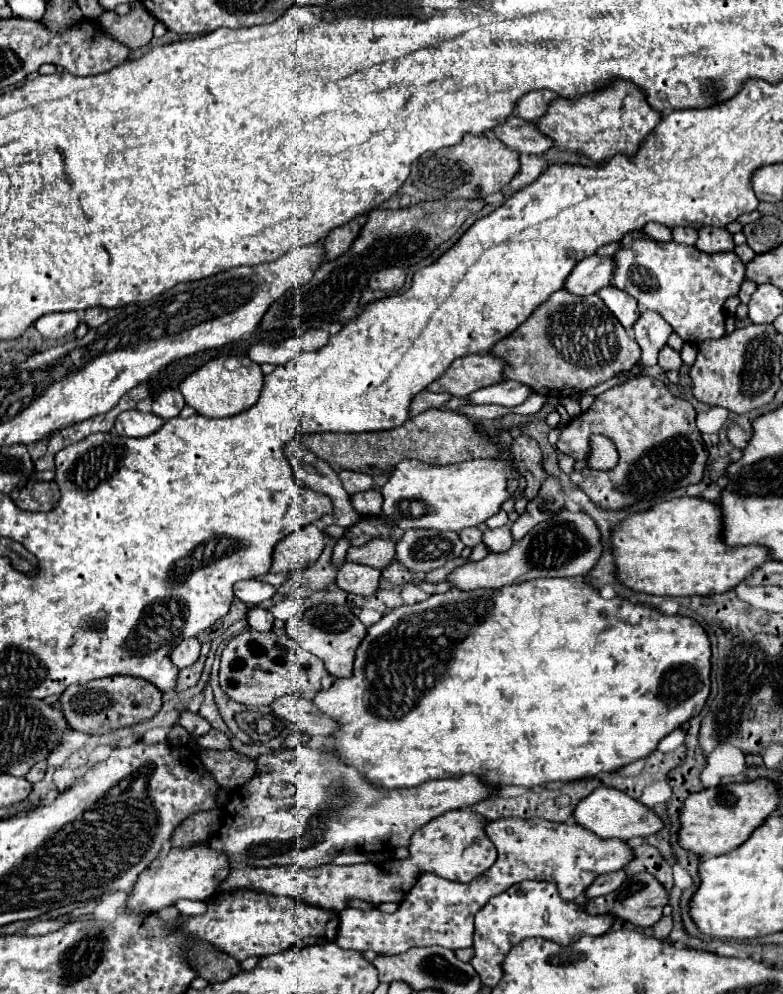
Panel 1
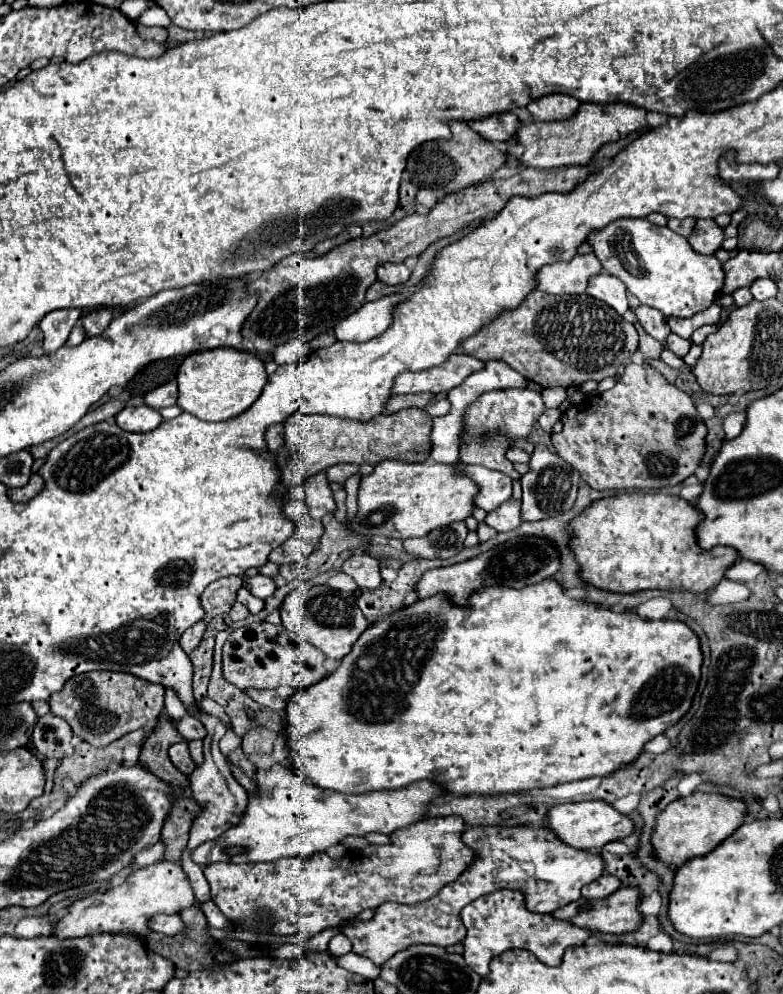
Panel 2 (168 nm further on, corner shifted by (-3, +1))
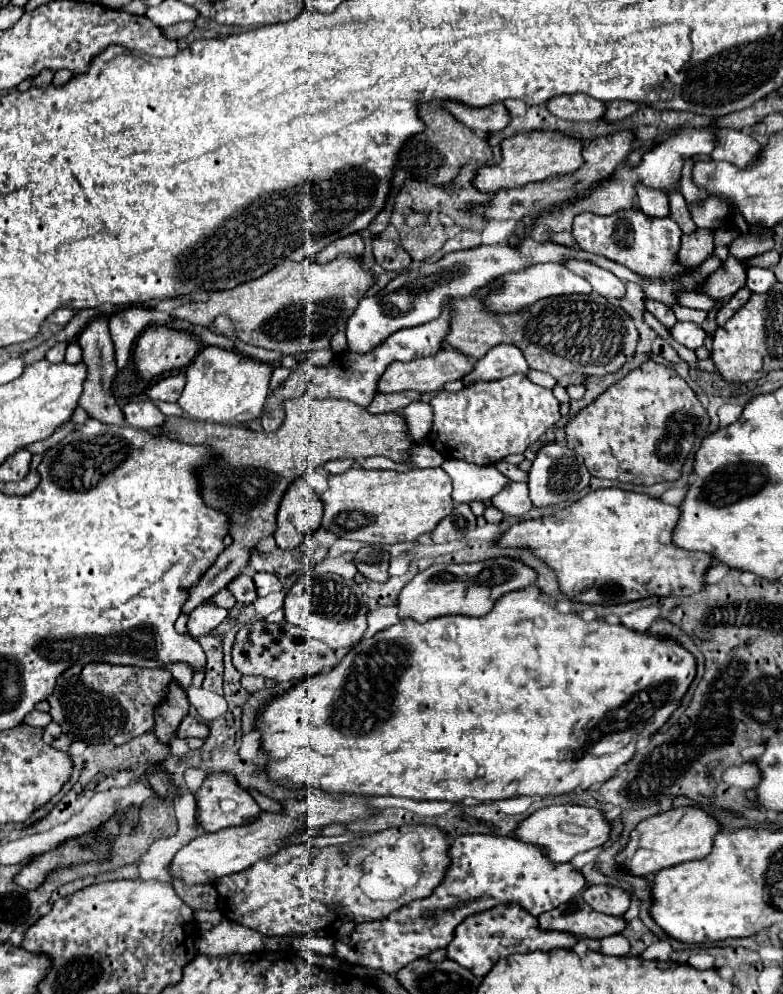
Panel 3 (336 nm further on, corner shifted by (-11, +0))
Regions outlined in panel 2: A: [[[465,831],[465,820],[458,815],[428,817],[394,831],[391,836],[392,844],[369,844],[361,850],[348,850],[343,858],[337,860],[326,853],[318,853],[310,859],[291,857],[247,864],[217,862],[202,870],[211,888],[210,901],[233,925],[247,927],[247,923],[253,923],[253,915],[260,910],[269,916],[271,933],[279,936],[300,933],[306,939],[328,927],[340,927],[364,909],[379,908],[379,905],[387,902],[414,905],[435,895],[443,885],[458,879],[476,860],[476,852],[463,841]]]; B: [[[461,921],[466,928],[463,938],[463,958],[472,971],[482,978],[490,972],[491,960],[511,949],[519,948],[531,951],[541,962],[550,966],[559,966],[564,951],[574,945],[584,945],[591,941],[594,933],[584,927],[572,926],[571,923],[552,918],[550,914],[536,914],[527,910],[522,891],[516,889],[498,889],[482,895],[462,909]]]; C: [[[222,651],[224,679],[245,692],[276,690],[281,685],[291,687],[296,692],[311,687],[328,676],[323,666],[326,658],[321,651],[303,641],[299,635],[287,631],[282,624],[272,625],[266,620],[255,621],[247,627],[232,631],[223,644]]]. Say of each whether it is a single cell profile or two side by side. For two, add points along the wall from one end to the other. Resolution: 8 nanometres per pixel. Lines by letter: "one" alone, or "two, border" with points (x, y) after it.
A: one
B: one
C: one

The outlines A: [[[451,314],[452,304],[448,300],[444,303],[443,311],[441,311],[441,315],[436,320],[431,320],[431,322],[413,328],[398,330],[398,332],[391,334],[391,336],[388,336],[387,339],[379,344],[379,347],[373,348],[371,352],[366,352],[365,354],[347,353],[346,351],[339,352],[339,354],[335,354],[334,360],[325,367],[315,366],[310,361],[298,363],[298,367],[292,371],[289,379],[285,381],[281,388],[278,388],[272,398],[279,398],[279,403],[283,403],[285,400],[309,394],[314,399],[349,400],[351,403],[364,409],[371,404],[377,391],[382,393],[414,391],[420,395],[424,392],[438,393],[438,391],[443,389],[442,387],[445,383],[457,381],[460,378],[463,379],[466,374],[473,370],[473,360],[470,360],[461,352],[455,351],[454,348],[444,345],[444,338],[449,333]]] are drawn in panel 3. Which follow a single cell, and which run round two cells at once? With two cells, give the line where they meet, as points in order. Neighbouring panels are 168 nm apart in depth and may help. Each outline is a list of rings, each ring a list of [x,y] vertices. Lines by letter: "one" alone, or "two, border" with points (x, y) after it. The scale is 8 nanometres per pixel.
A: two, border (444, 346), (431, 355), (392, 362), (378, 378), (378, 390)

